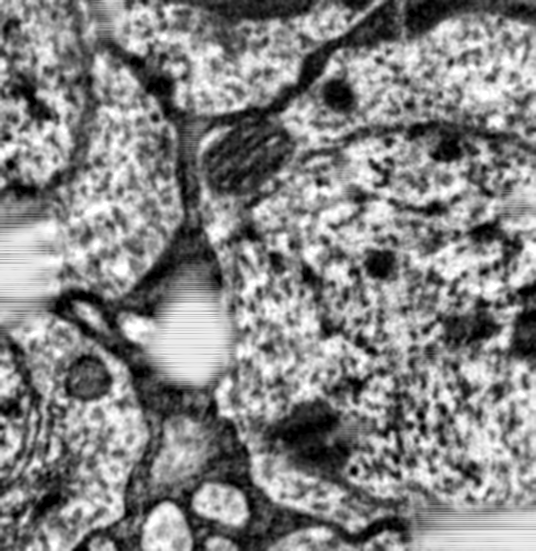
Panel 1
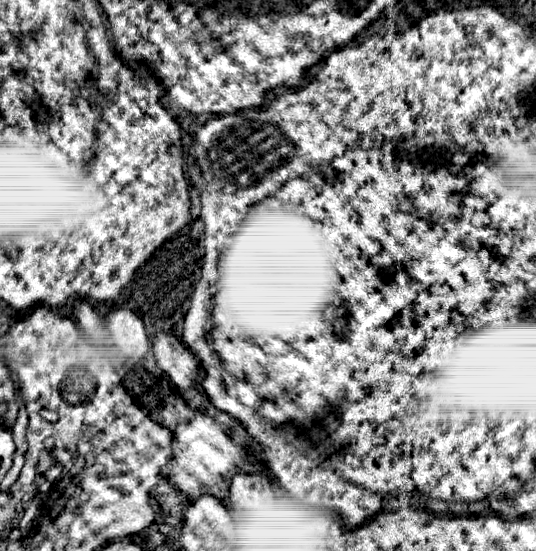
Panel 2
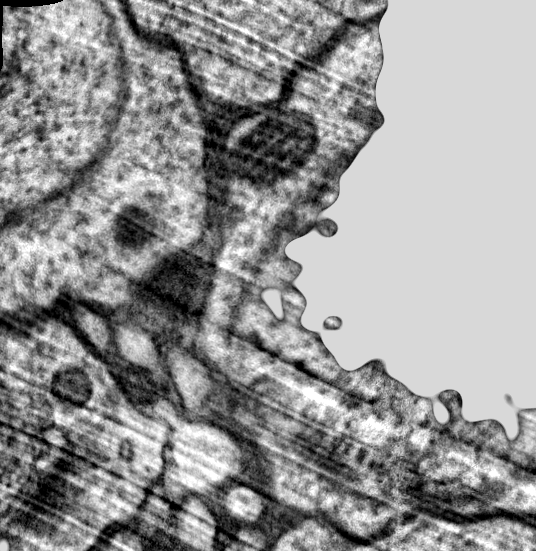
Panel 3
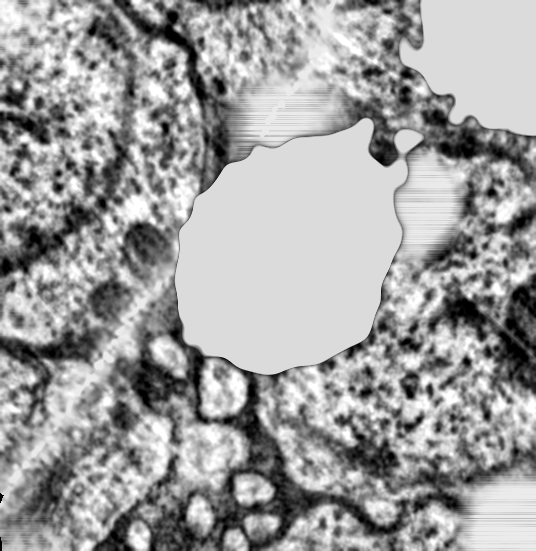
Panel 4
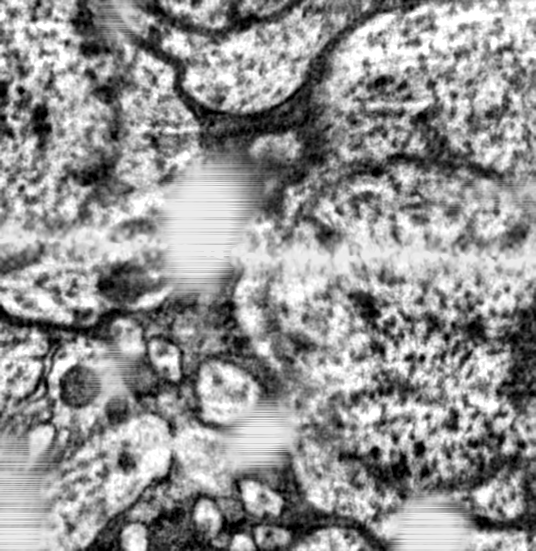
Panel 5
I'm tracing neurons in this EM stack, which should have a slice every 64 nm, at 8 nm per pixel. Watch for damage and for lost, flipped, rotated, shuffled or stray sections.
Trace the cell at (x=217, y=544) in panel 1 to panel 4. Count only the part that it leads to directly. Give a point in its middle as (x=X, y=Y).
(x=263, y=527)

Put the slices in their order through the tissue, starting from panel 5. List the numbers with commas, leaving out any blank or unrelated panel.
5, 4, 3, 2, 1

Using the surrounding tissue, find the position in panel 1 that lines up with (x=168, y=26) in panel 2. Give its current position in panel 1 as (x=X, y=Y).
(x=185, y=19)

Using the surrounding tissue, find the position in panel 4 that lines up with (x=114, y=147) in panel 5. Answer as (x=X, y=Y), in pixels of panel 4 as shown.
(x=130, y=144)

